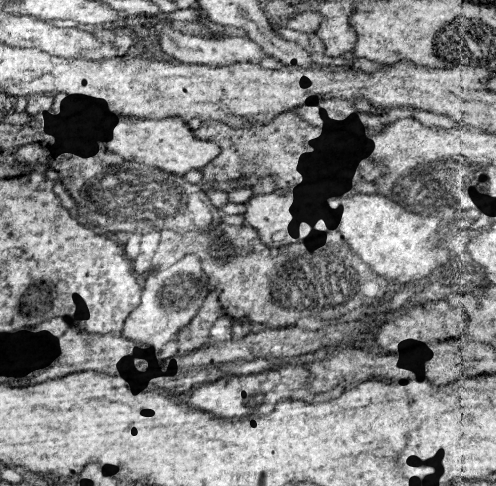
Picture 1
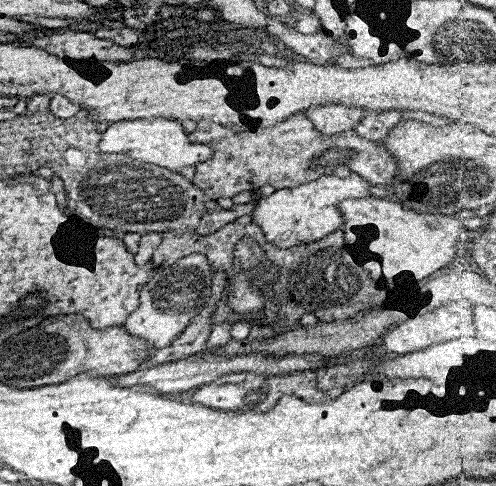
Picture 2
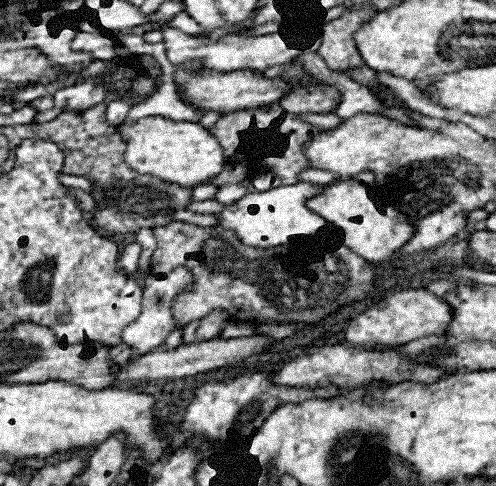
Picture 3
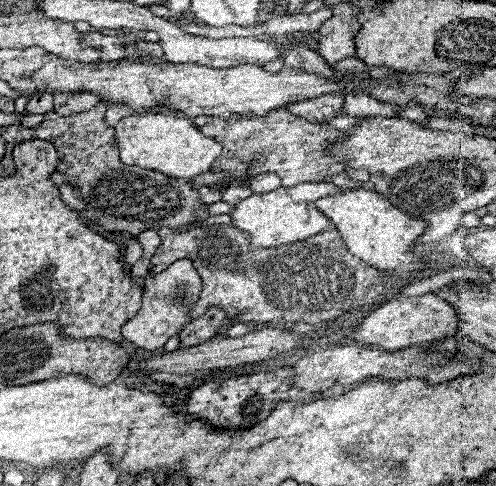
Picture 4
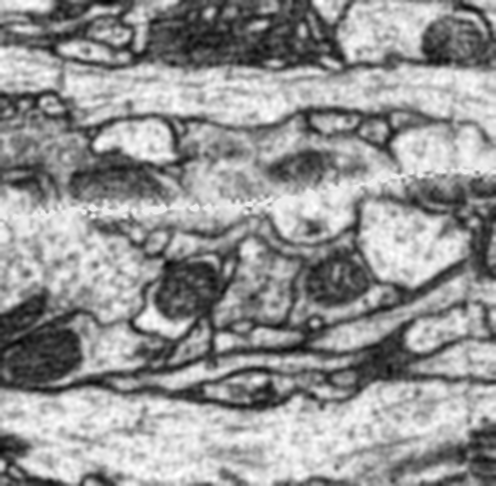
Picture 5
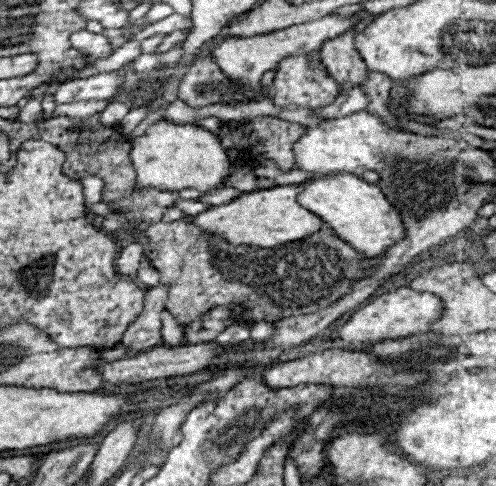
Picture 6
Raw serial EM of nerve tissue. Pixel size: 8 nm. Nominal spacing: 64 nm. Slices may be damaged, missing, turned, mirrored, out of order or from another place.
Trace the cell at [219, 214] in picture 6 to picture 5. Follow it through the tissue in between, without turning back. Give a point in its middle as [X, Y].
[312, 212]

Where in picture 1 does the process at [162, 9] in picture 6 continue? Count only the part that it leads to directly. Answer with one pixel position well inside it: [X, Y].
[187, 0]

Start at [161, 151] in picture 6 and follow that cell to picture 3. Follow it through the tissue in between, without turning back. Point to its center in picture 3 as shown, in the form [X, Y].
[182, 153]

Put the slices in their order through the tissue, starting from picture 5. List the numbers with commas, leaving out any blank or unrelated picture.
5, 2, 1, 4, 3, 6

